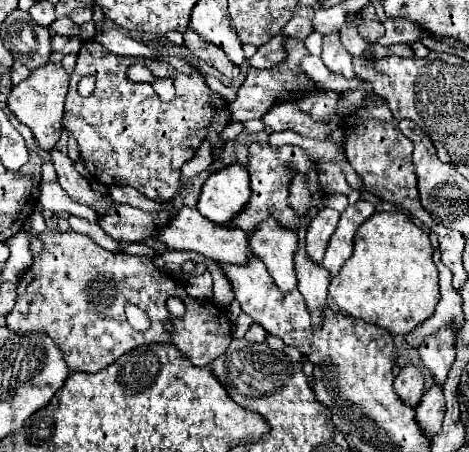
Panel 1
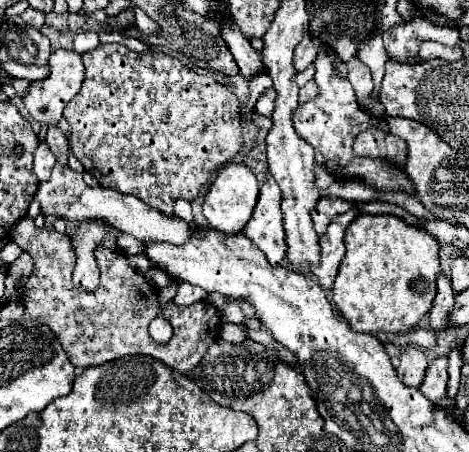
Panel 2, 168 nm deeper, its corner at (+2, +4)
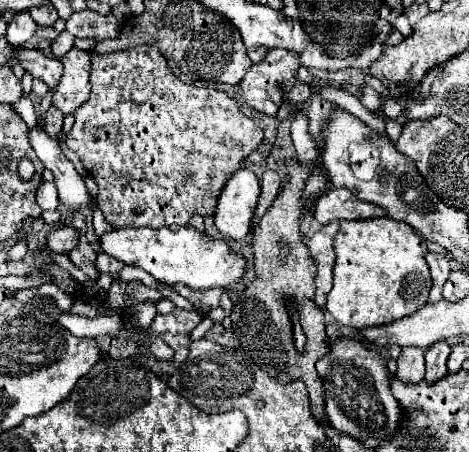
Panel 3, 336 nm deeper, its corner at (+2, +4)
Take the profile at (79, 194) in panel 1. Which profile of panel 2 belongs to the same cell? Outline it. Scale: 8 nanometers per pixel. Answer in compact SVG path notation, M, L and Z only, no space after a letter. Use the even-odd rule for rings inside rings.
M50 126L48 128L48 136L46 136L46 144L50 146L52 154L56 156L56 160L66 166L68 164L68 138L66 134L58 128L58 126Z

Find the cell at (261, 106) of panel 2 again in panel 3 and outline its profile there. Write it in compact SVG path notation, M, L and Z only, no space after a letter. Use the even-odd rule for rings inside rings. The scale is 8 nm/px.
M270 50L264 62L254 64L250 72L242 78L240 88L244 100L258 112L276 116L282 106L282 84L294 80L294 74L300 66L300 56L286 50Z

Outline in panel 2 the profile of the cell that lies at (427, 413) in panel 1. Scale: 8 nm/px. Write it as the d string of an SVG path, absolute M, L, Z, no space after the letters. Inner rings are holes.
M444 356L444 358L434 360L428 366L428 372L420 386L420 392L430 402L440 402L446 396L446 384L448 384L448 374L446 374L446 356Z

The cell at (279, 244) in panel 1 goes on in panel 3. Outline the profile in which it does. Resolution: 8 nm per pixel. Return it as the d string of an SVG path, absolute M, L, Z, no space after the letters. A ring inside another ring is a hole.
M266 170L262 180L260 180L260 186L262 186L262 194L260 194L260 200L258 200L254 222L258 222L264 216L264 212L270 208L270 204L278 196L278 192L280 192L280 176L274 170Z

